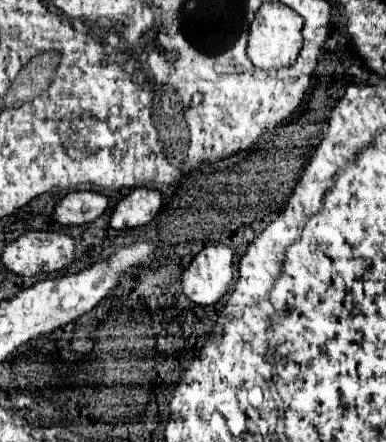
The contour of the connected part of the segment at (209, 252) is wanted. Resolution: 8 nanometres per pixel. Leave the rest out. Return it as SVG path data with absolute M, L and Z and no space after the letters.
M225 244L205 246L183 272L183 294L199 306L209 306L223 298L233 282L233 254L235 250Z

